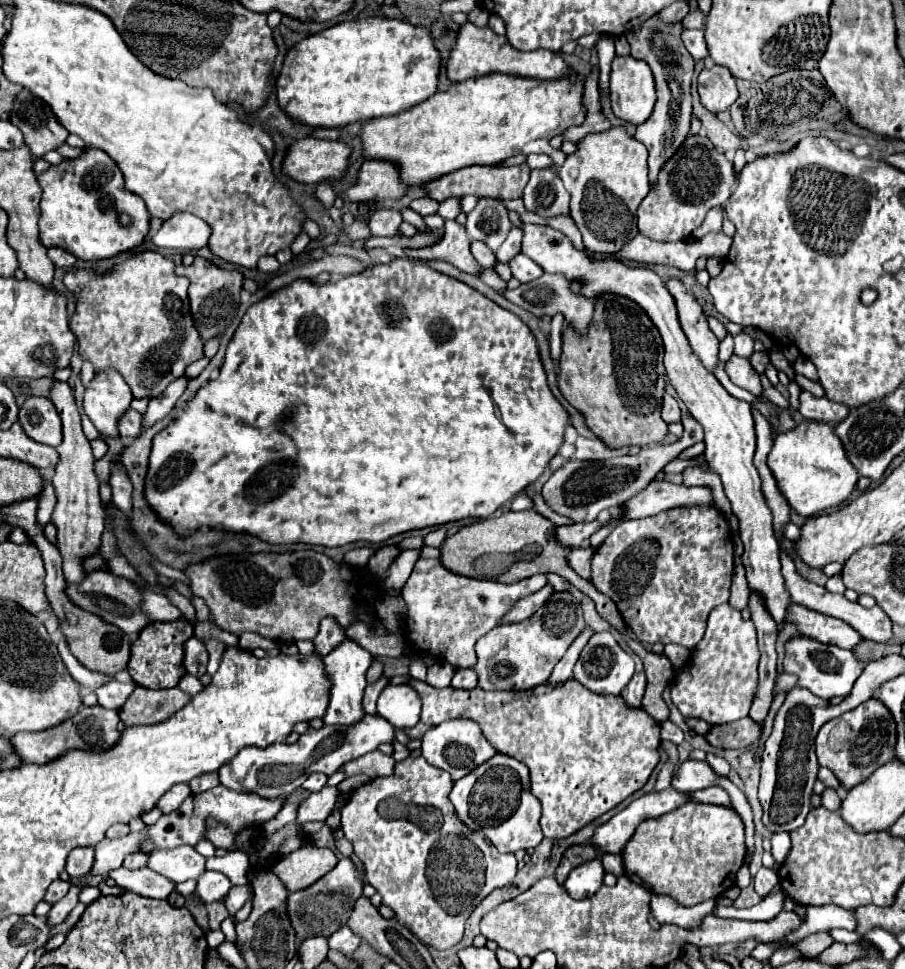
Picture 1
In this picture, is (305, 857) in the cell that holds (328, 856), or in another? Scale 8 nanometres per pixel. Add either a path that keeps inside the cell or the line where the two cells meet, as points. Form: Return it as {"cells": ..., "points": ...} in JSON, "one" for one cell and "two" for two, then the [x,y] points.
{"cells":"one","points":[[317,861]]}

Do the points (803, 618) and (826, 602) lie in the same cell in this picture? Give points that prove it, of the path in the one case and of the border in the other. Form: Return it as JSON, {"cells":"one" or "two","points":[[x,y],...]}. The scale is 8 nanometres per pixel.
{"cells":"two","points":[[792,604],[802,605],[807,609],[811,609],[811,611],[817,611],[817,613],[840,619],[855,630]]}

